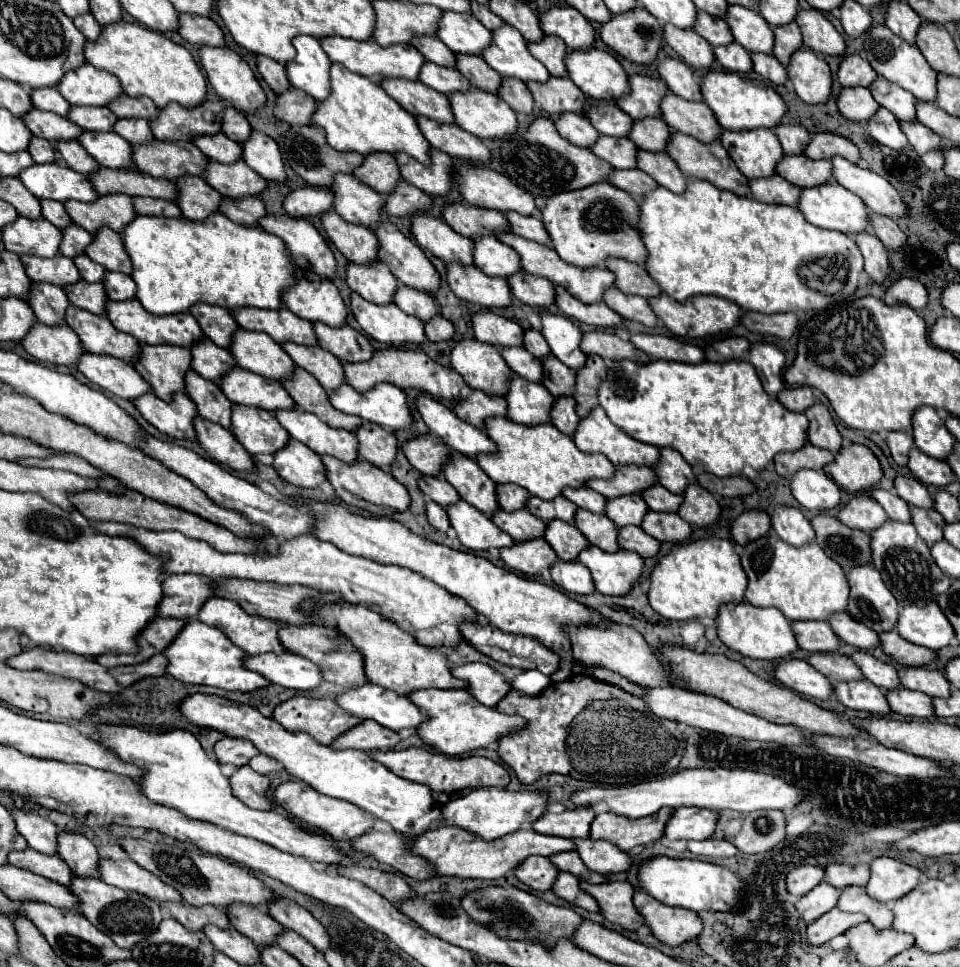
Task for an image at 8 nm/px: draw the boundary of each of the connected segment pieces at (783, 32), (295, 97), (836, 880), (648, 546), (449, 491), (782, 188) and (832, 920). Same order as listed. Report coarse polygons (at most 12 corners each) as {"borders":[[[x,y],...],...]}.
{"borders":[[[795,22],[775,28],[773,54],[783,66],[803,48],[803,36]],[[297,88],[279,94],[275,116],[313,124],[317,100]],[[825,866],[825,882],[843,890],[865,886],[869,866]],[[639,526],[619,530],[619,544],[643,558],[659,554],[661,544]],[[423,476],[419,488],[443,508],[461,500],[447,480]],[[781,176],[751,182],[751,196],[765,204],[797,206],[801,190]],[[837,908],[807,926],[807,944],[821,946],[867,922]]]}

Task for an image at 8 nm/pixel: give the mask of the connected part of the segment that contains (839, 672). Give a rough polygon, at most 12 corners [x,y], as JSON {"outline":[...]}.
{"outline":[[813,654],[809,664],[837,682],[863,680],[849,656]]}

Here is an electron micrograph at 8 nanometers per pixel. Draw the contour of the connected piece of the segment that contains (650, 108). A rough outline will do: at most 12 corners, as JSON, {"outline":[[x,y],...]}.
{"outline":[[629,76],[631,94],[617,106],[633,120],[663,118],[663,80]]}

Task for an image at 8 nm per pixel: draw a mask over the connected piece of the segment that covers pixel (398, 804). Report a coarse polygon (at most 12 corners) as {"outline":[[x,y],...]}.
{"outline":[[215,694],[179,710],[253,742],[299,782],[419,836],[443,820],[427,786],[363,750],[289,734]]}

